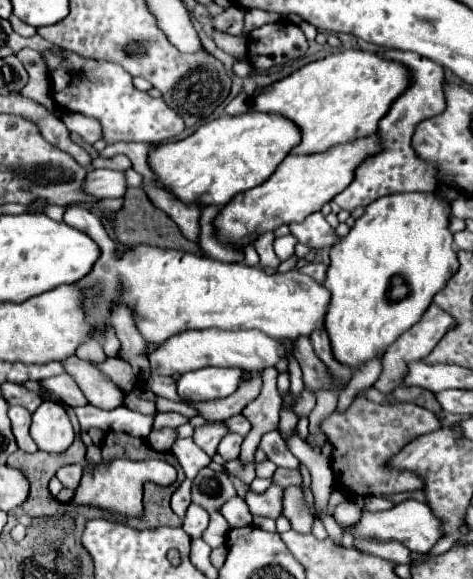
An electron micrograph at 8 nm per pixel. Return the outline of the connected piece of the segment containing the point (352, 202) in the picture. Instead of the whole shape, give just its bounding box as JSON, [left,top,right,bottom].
[334,51,446,211]

